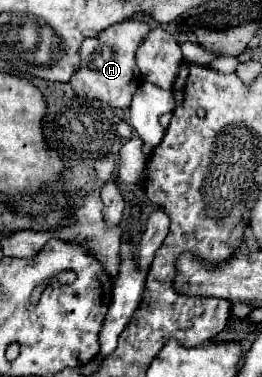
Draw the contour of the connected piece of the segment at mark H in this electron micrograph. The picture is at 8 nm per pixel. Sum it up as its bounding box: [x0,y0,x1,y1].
[70,20,150,108]

